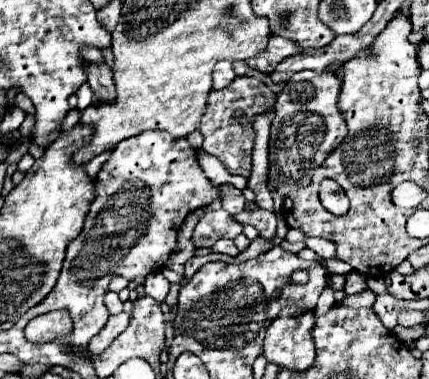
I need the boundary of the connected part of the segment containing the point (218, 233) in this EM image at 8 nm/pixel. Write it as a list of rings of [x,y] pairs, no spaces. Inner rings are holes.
[[[218,209],[218,211],[208,211],[198,221],[192,233],[192,241],[196,249],[200,249],[200,247],[212,247],[218,239],[236,239],[240,233],[242,233],[242,225],[236,223],[230,217],[230,213]]]

